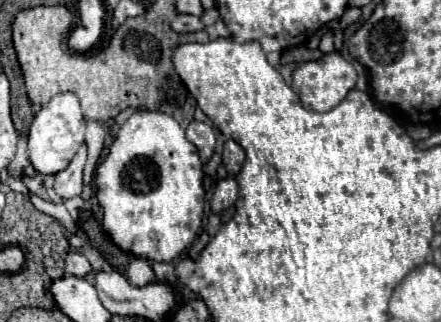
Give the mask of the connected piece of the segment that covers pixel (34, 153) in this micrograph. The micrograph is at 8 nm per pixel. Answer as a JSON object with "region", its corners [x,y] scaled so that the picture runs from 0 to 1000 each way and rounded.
{"region":[[[161,286],[120,298],[116,317],[102,323],[70,379],[66,422],[61,422],[66,503],[93,540],[129,540],[134,528],[147,528],[161,491],[175,478],[179,453],[188,447],[188,416],[193,416],[193,391],[188,391],[188,360],[184,360],[175,298]]]}

